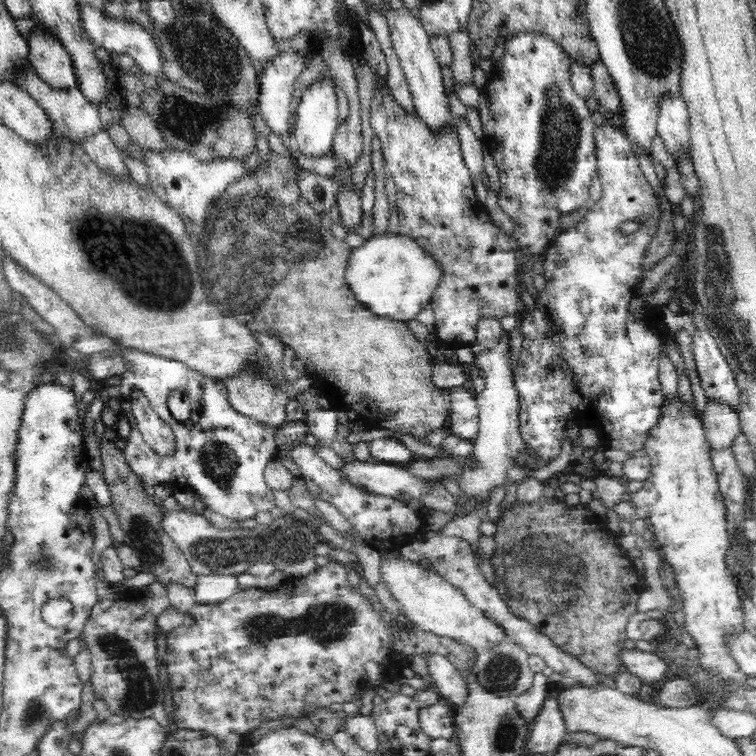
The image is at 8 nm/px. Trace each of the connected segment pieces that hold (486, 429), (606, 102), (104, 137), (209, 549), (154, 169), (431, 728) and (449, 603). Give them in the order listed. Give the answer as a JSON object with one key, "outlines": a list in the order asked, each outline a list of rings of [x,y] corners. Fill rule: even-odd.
{"outlines":[[[[503,330],[500,341],[493,348],[483,349],[475,358],[475,365],[484,378],[484,390],[476,395],[479,409],[479,433],[475,438],[472,454],[458,458],[458,470],[452,472],[456,484],[462,488],[465,504],[472,502],[472,508],[488,508],[494,490],[506,490],[508,484],[521,487],[534,476],[534,470],[542,468],[542,459],[532,454],[526,447],[521,435],[519,392],[516,384],[515,369],[510,362],[512,332]]],[[[598,60],[592,64],[584,64],[584,67],[587,68],[592,83],[594,83],[590,103],[593,106],[602,106],[610,112],[619,111],[618,93],[616,93],[616,87],[614,87],[604,63]]],[[[100,130],[78,138],[86,154],[100,167],[112,172],[124,172],[127,168],[120,150],[110,141],[106,131]]],[[[185,509],[160,512],[162,532],[174,541],[176,548],[186,558],[192,572],[202,575],[246,573],[250,565],[259,561],[278,562],[289,577],[305,577],[319,571],[315,562],[315,546],[323,541],[320,533],[308,522],[286,514],[268,526],[257,525],[252,531],[238,529],[220,531],[205,517]]],[[[151,148],[142,149],[142,162],[148,176],[149,187],[154,191],[156,198],[166,203],[181,217],[190,218],[198,225],[204,224],[208,204],[222,194],[234,180],[246,174],[246,168],[241,161],[235,159],[212,158],[202,160],[193,154],[178,149]]],[[[440,700],[432,706],[421,708],[418,720],[424,734],[432,740],[435,738],[454,738],[454,721],[452,706],[445,700]]],[[[402,554],[382,556],[380,576],[380,582],[386,587],[386,593],[390,594],[390,598],[400,607],[400,618],[412,622],[416,629],[424,633],[469,642],[478,648],[492,646],[505,638],[504,631],[498,629],[492,621],[482,615],[482,612],[474,608],[455,586]]]]}

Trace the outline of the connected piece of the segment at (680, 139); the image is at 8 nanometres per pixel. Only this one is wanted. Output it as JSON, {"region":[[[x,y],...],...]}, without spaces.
{"region":[[[664,92],[658,100],[657,134],[673,157],[680,148],[689,148],[688,122],[688,111],[681,93]]]}

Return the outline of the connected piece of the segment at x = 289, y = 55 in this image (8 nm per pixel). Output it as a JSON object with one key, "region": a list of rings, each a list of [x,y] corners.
{"region":[[[288,51],[283,57],[264,70],[259,84],[258,106],[260,116],[276,136],[288,137],[290,132],[290,108],[297,98],[294,84],[298,81],[304,67],[306,55]]]}

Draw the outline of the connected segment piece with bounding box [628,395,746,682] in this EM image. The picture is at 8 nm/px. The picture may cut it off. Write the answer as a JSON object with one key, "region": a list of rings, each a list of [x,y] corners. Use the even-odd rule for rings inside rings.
{"region":[[[679,395],[662,398],[659,420],[650,429],[644,443],[652,461],[652,468],[641,491],[628,493],[628,500],[634,508],[644,508],[650,521],[650,530],[654,532],[655,547],[662,559],[674,567],[678,586],[683,592],[685,605],[681,619],[686,623],[689,632],[697,641],[695,647],[699,661],[704,666],[719,671],[721,676],[745,680],[745,674],[736,666],[724,647],[726,630],[743,630],[742,610],[740,610],[739,588],[733,572],[728,568],[731,537],[727,506],[719,489],[716,471],[711,461],[711,444],[707,441],[703,421],[698,416],[696,404],[682,400]]]}

